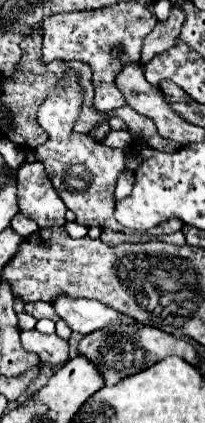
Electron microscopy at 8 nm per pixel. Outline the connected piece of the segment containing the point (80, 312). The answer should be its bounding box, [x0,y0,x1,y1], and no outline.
[55,294,133,334]

